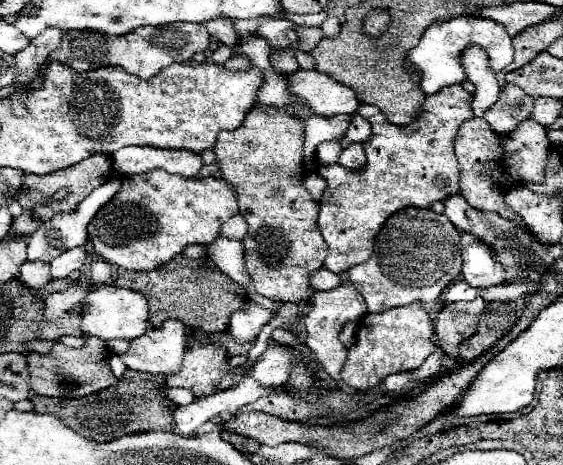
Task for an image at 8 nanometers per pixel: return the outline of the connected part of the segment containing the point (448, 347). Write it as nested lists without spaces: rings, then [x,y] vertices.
[[[484,300],[452,302],[446,304],[436,316],[436,338],[438,346],[446,356],[458,358],[458,346],[472,334],[476,334],[478,318],[484,312]]]

